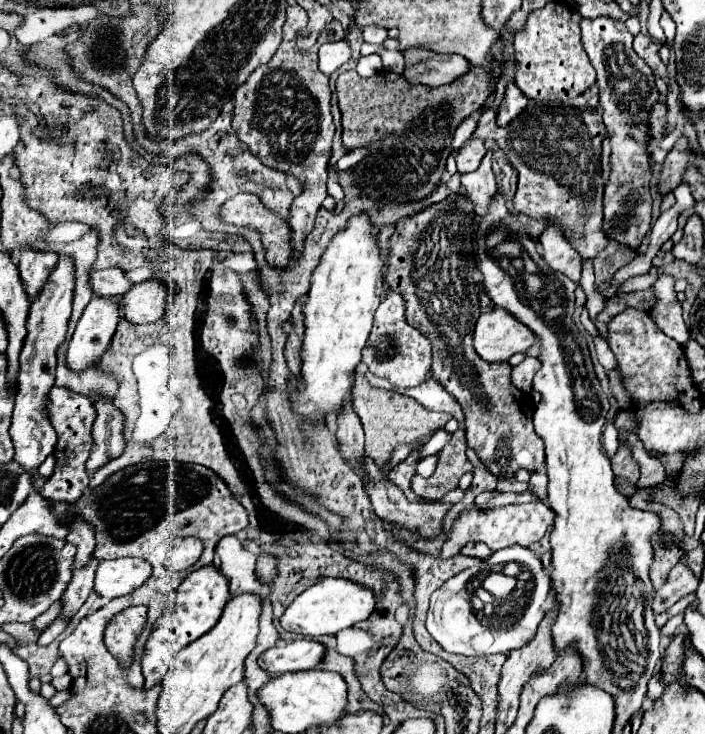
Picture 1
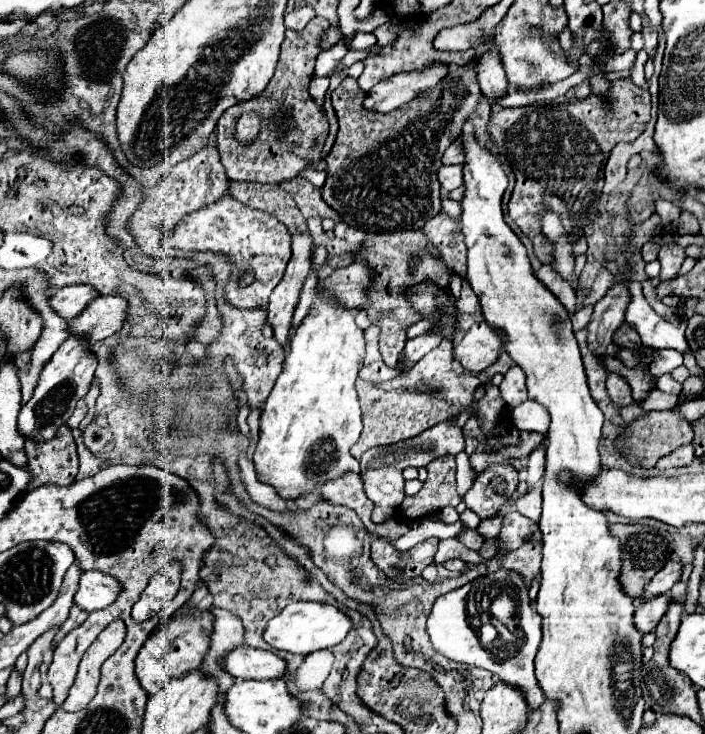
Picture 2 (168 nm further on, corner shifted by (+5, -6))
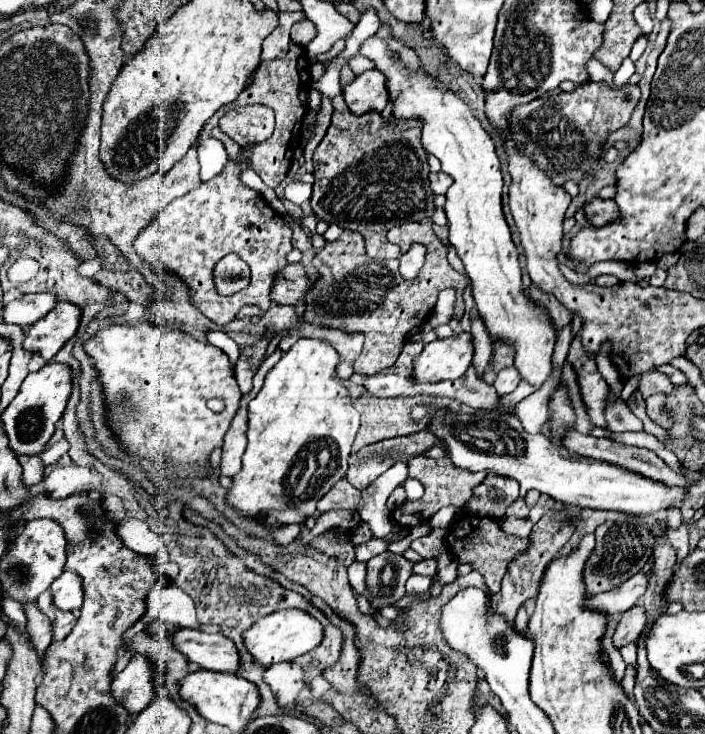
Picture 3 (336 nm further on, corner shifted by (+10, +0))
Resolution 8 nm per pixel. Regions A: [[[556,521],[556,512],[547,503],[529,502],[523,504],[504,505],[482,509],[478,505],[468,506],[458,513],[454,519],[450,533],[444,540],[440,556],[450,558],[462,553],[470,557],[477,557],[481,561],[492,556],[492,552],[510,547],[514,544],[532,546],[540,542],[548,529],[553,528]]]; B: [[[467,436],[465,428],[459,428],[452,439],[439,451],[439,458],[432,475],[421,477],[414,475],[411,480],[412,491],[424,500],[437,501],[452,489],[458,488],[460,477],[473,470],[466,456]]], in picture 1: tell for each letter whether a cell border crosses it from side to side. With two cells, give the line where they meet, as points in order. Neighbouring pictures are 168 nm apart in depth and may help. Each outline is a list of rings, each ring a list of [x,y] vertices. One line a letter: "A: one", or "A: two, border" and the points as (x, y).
A: two, border (493, 551), (480, 541), (469, 541), (459, 550), (460, 552)
B: one

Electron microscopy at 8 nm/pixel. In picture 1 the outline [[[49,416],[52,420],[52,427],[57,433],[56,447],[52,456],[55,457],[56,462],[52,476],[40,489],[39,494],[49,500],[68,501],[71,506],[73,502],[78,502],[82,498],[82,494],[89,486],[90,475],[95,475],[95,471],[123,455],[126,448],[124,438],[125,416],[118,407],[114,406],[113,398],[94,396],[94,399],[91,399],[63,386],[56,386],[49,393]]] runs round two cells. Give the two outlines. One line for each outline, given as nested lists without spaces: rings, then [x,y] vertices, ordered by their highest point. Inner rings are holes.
[[[56,386],[49,393],[49,416],[52,427],[57,433],[57,442],[54,450],[56,462],[52,476],[40,489],[41,496],[53,500],[68,501],[71,506],[78,502],[89,486],[89,472],[85,469],[86,460],[90,456],[93,446],[92,430],[97,418],[94,399],[80,395],[68,387]]]
[[[94,396],[97,418],[93,425],[93,446],[85,469],[90,475],[110,461],[123,455],[126,448],[124,438],[124,413],[114,406],[113,398]]]

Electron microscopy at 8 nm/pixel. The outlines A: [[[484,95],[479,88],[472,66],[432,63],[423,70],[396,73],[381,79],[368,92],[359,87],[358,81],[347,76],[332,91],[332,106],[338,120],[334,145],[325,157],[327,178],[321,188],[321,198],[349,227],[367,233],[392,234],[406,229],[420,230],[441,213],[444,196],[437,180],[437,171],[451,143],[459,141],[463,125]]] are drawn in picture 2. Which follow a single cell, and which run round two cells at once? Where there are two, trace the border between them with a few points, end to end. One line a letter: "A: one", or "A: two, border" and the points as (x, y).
A: two, border (448, 65), (446, 73), (436, 84), (388, 112), (366, 109), (363, 106), (366, 92)

